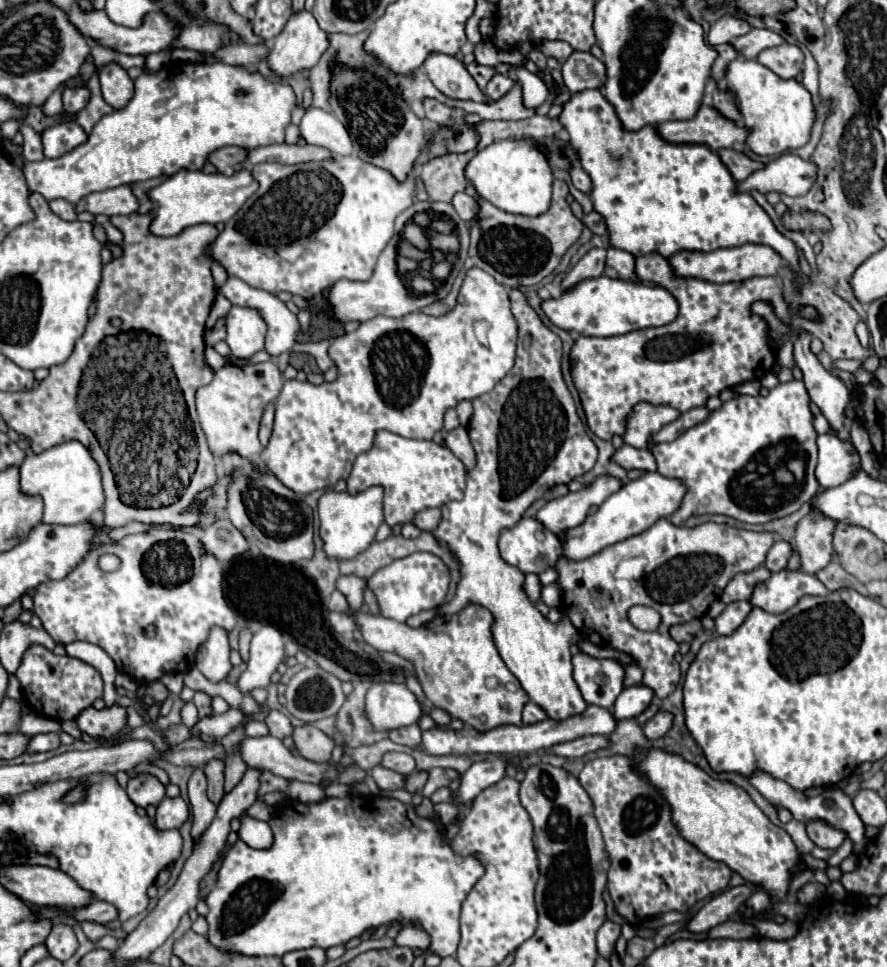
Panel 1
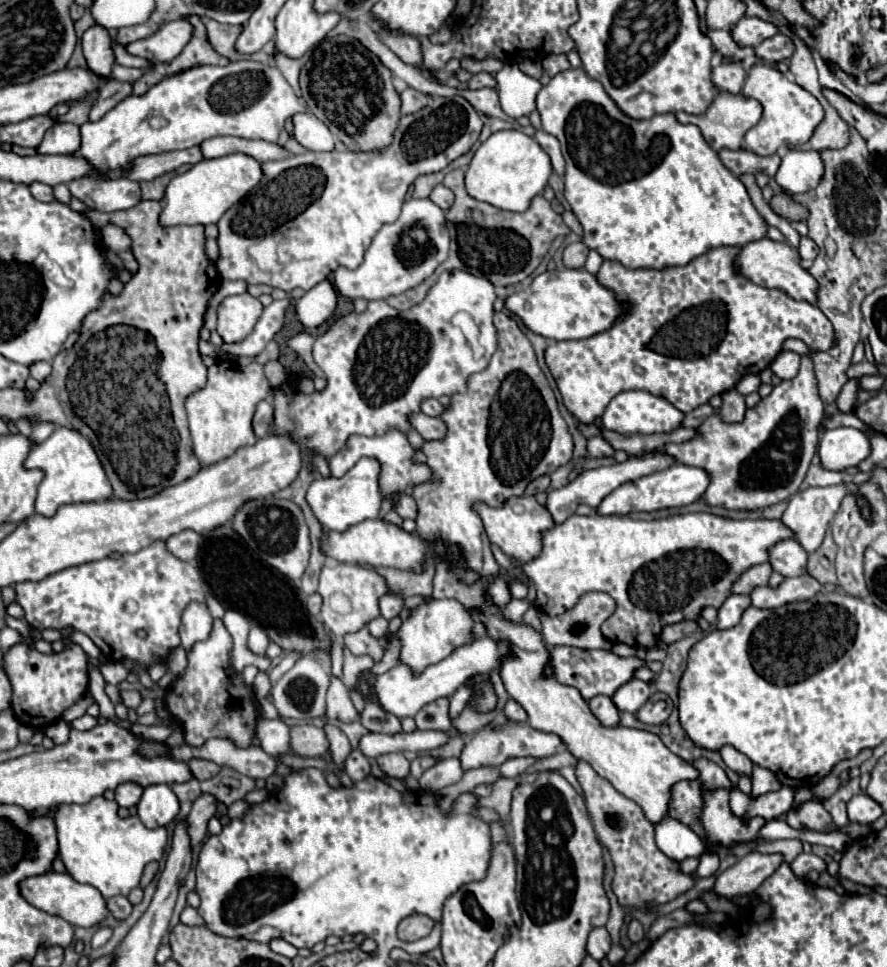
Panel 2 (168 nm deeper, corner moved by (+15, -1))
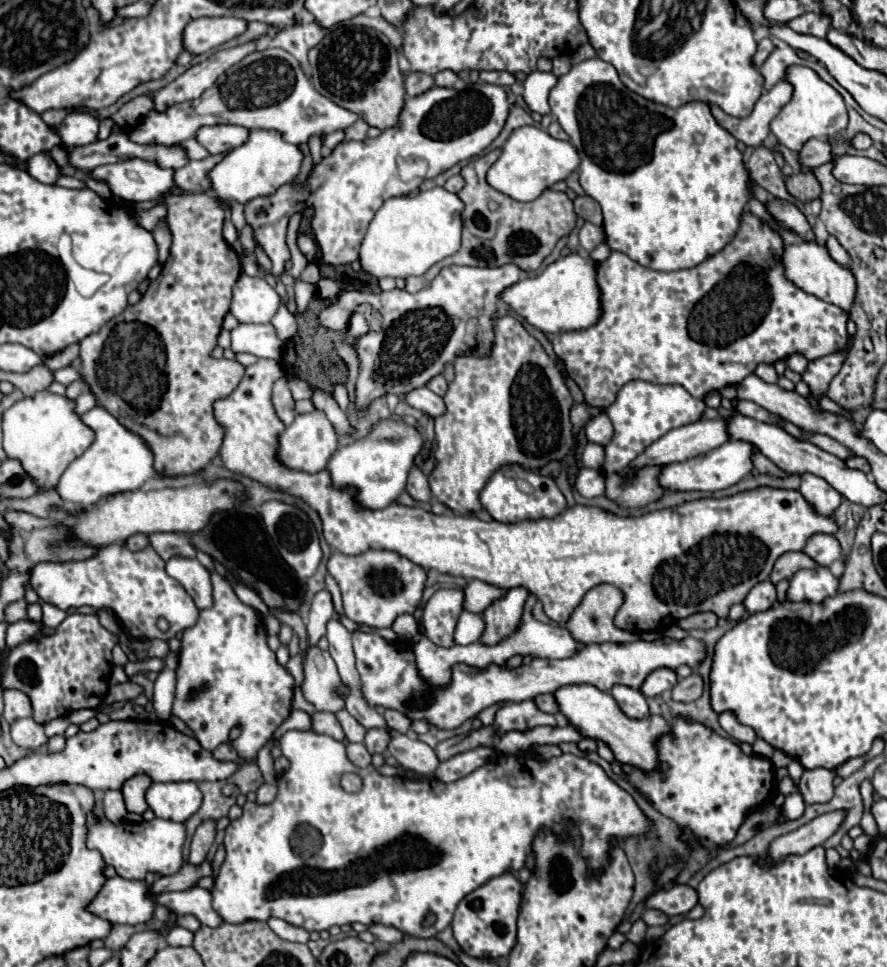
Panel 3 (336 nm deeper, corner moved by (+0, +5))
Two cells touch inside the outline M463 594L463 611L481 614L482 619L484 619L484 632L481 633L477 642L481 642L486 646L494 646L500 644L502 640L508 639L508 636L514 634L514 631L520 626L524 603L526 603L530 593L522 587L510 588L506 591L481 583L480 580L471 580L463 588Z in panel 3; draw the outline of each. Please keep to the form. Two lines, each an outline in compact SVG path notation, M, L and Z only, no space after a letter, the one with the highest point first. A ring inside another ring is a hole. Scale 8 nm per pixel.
M471 580L463 588L463 611L481 614L497 597L504 596L505 592L507 591L504 589L491 587L480 580Z
M510 588L504 596L492 601L492 604L481 612L484 619L484 632L477 642L494 646L514 634L521 624L524 603L529 594L526 588Z

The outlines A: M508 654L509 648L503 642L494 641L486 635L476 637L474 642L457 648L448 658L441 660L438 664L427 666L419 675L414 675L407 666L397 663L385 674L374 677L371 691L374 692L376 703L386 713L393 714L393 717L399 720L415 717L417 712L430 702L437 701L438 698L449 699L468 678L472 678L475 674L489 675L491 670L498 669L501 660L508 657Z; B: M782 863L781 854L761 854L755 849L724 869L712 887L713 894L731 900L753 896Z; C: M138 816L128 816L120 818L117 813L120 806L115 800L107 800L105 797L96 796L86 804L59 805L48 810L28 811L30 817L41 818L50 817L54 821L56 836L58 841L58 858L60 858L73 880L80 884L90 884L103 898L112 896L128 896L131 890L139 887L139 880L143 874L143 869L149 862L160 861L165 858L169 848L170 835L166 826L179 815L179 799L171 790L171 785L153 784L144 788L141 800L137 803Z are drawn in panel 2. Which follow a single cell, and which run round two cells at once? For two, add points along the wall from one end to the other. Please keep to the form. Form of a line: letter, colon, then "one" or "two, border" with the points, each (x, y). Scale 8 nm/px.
A: one
B: one
C: two, border (137, 817), (144, 825), (150, 828), (165, 827)

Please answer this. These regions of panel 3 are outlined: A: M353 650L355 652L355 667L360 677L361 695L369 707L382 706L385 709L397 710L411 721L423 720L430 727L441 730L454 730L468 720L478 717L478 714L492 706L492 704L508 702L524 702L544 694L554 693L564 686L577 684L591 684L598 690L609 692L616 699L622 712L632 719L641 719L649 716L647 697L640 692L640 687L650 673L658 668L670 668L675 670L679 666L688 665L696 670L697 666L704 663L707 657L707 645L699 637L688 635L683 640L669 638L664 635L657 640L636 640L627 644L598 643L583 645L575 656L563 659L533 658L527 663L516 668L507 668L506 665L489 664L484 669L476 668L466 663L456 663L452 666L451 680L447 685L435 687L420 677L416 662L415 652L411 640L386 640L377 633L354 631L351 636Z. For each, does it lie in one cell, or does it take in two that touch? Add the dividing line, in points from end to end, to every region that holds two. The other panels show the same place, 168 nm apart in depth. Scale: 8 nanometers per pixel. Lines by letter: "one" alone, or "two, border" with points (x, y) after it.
A: two, border (638, 689), (629, 685), (616, 684), (608, 691)

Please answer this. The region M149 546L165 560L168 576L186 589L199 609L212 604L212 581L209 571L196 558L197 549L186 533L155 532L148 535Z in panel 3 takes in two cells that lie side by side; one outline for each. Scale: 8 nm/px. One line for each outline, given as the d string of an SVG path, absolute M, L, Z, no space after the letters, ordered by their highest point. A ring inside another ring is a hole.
M155 532L148 535L149 546L157 552L161 560L168 561L171 556L179 555L195 558L197 549L189 543L189 535L186 533Z
M174 555L165 561L168 576L177 580L186 589L199 609L209 608L212 604L212 581L209 571L198 559Z

